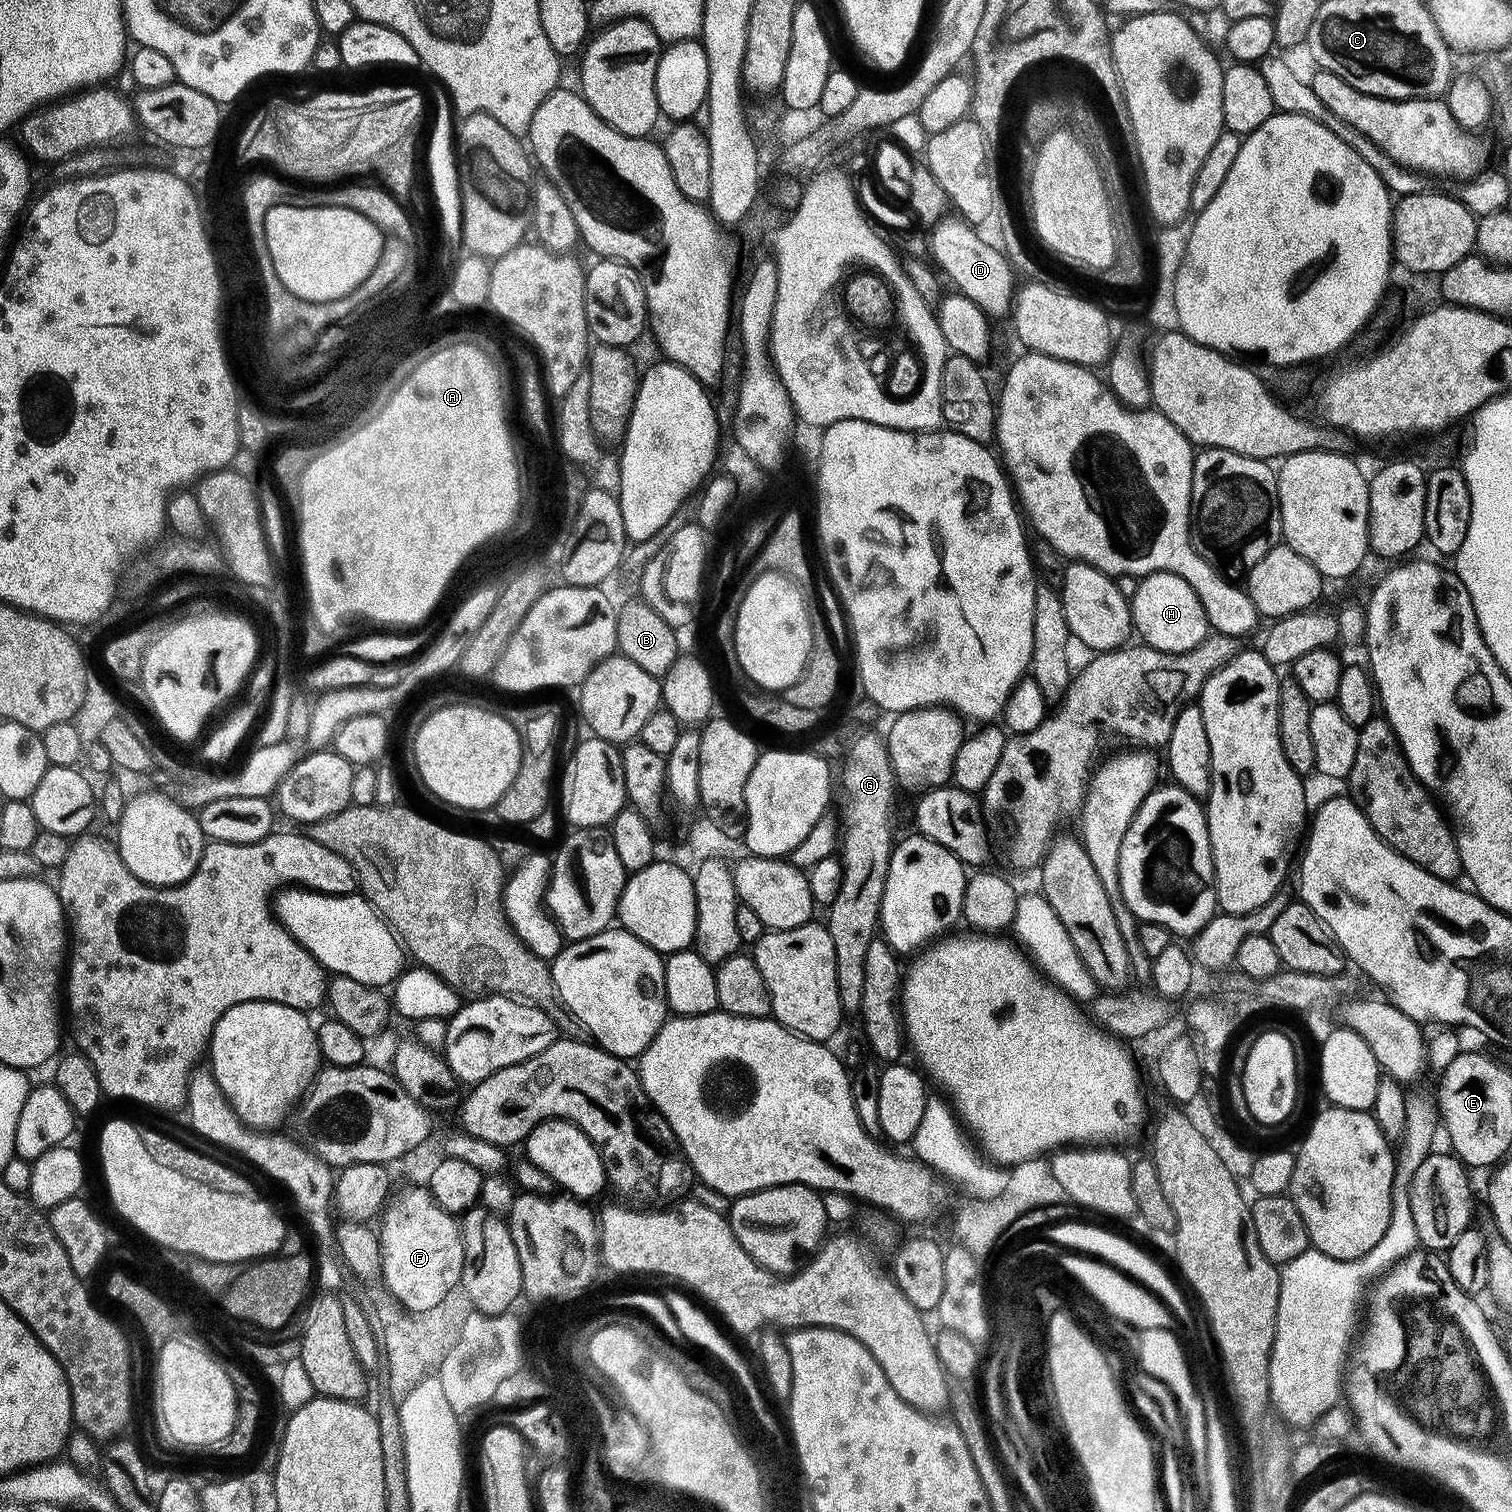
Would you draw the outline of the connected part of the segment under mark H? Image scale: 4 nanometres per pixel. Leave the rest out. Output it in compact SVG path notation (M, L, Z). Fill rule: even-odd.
M1151 572L1137 584L1136 593L1130 596L1135 635L1160 651L1195 653L1195 648L1210 636L1210 629L1206 610L1198 602L1198 594L1190 590L1190 582L1169 572Z

